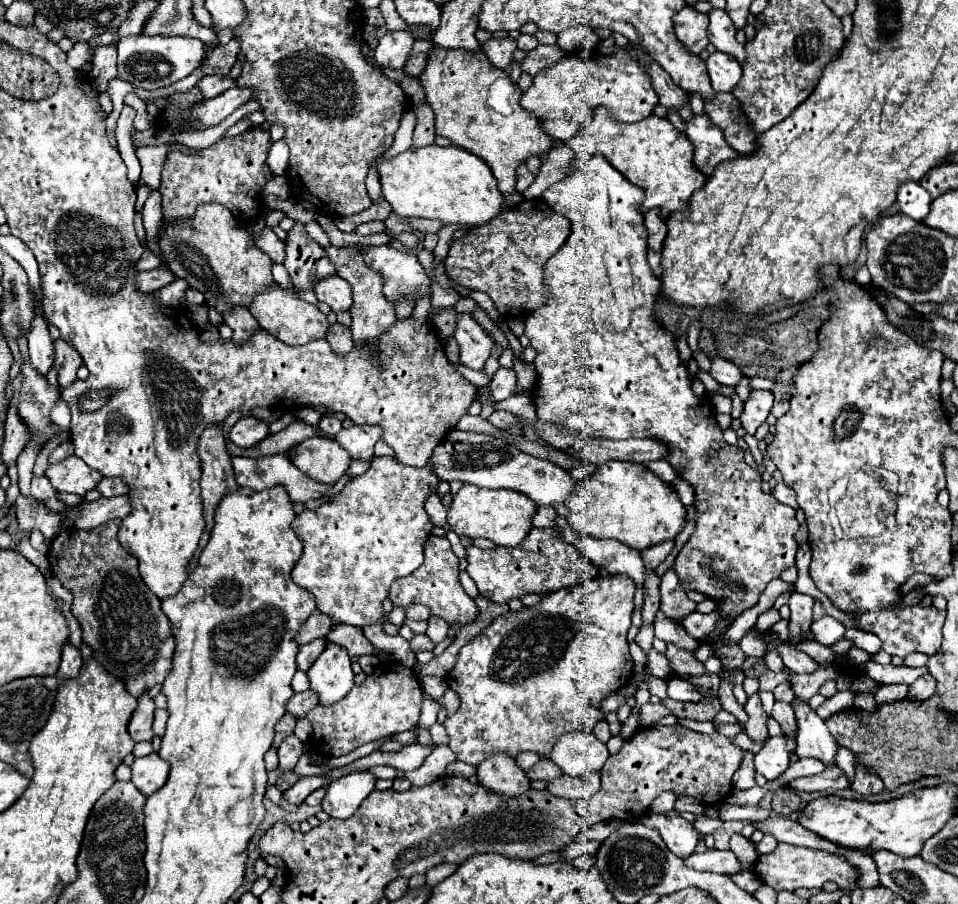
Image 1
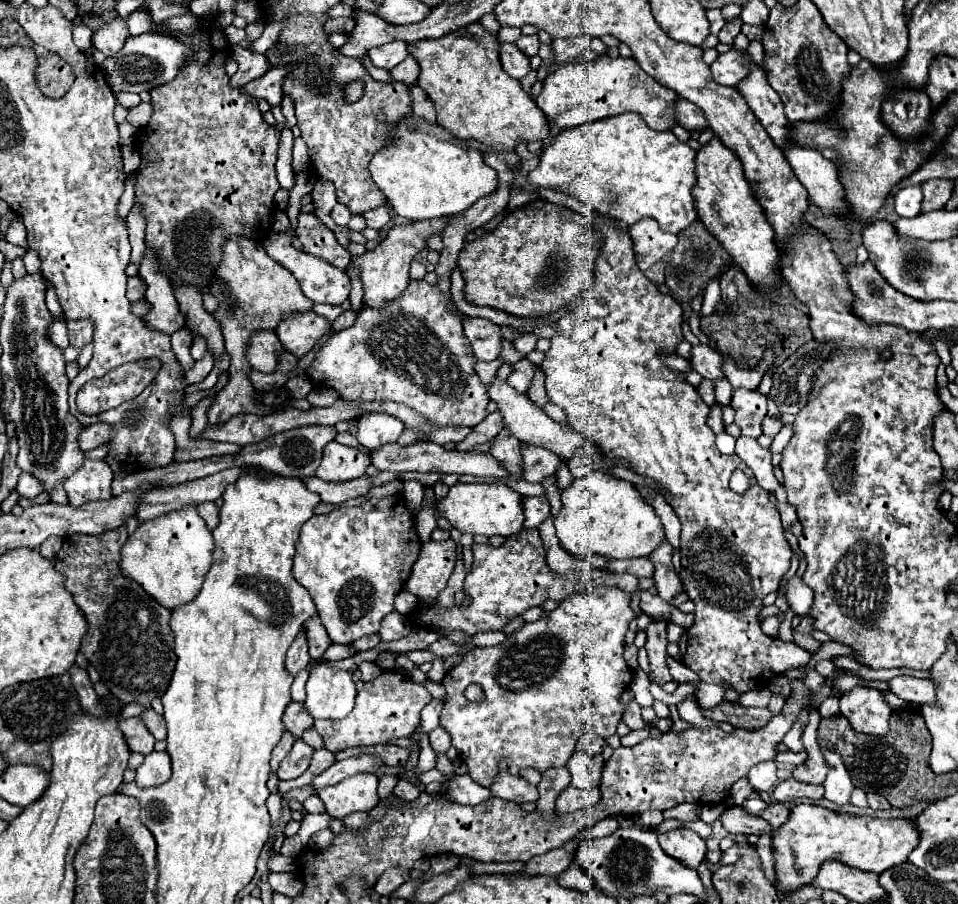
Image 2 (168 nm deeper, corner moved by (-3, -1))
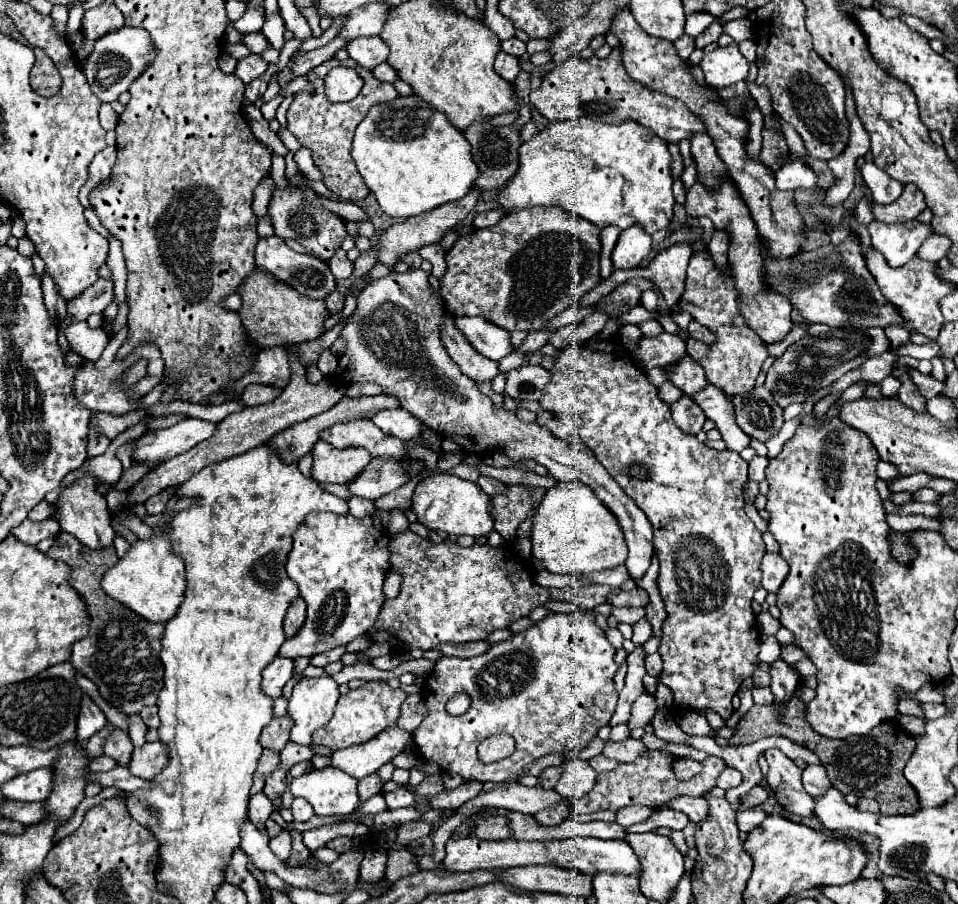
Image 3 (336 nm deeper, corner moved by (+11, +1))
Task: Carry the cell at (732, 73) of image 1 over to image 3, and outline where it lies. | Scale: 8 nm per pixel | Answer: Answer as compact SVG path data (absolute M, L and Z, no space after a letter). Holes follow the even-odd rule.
M738 45L718 47L706 53L700 67L706 83L712 87L730 87L748 77L748 61L738 51Z

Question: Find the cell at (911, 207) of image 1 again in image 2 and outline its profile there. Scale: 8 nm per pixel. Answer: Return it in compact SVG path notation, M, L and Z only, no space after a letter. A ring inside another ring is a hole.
M918 185L904 187L896 193L896 213L900 217L916 217L920 213L922 203L922 189Z

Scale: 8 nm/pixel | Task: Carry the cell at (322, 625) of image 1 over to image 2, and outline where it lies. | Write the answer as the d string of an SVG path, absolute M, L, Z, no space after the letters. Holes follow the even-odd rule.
M300 633L300 635L294 639L294 643L290 645L290 649L288 649L286 669L288 669L288 673L290 673L292 677L296 677L298 671L306 669L310 663L312 663L312 659L310 659L310 655L308 655L306 637L304 637L304 633Z

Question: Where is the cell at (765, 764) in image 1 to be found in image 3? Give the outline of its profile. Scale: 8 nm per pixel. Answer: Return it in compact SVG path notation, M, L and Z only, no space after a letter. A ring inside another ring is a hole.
M728 767L726 771L722 771L722 775L718 777L718 787L722 787L722 789L730 789L730 787L738 787L742 783L742 773L740 771L736 771L736 769L732 769L732 767Z

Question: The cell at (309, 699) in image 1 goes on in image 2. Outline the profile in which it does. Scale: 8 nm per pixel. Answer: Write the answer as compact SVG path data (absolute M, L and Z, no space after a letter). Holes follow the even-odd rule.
M290 703L286 707L286 713L282 717L282 723L284 723L284 729L286 731L290 731L296 739L300 739L302 733L312 727L314 719L308 715L304 703Z

